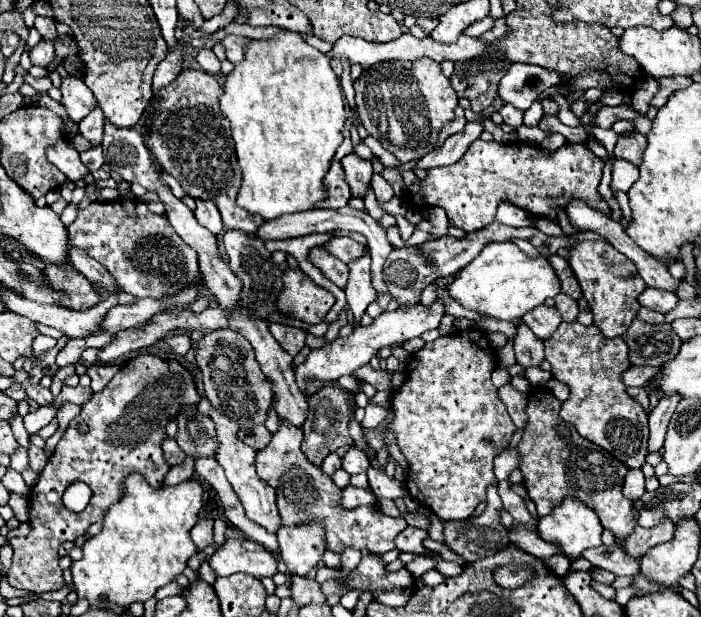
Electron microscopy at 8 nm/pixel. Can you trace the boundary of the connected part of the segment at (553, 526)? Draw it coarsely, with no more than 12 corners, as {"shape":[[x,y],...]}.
{"shape":[[564,498],[538,518],[544,542],[568,558],[602,544],[598,516]]}

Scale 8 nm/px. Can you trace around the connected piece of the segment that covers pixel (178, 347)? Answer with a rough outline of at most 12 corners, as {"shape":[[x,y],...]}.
{"shape":[[190,334],[168,336],[176,356],[184,356],[190,350]]}

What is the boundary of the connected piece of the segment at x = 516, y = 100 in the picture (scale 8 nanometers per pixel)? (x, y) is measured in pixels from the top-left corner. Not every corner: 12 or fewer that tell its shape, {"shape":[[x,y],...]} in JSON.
{"shape":[[512,64],[498,96],[520,110],[552,86],[556,72]]}

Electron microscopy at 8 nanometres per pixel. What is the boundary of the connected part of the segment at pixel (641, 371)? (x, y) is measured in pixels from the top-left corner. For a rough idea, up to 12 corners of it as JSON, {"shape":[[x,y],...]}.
{"shape":[[630,366],[622,374],[626,386],[646,386],[658,370]]}

